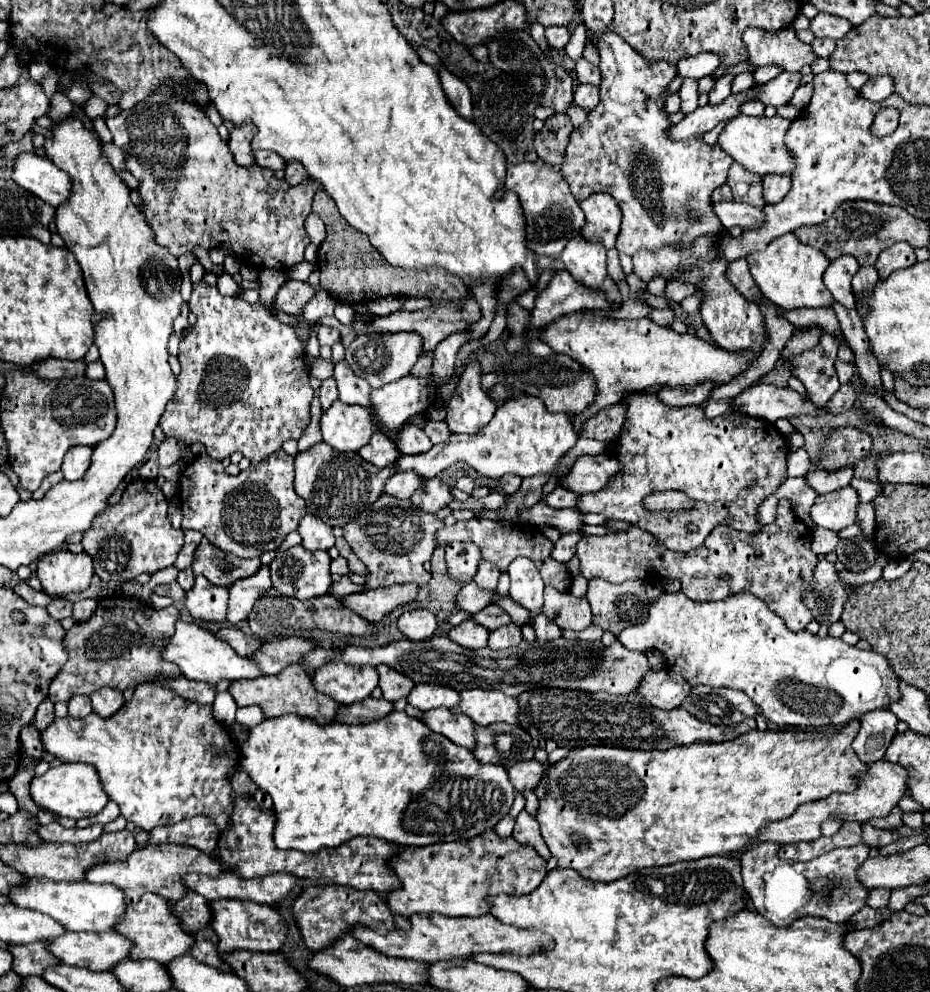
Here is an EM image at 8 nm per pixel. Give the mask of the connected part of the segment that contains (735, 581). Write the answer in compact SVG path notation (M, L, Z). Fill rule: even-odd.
M779 500L777 520L767 524L761 532L747 534L719 524L705 538L703 546L687 554L667 552L663 546L657 546L649 532L631 526L629 530L615 530L605 536L583 534L577 544L577 556L581 560L581 574L587 580L603 578L613 584L627 580L679 580L681 592L701 602L723 600L737 592L751 592L759 596L769 610L781 616L785 626L793 632L803 630L813 620L813 614L805 608L805 592L809 592L813 582L817 554L811 550L809 526L797 520L789 500ZM721 574L729 574L731 580L719 582L717 578Z

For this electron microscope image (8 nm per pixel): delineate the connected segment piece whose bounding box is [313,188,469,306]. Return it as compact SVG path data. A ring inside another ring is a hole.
M319 188L313 198L313 212L325 222L327 226L327 238L319 246L317 252L317 264L321 270L321 290L325 290L329 296L333 296L337 302L343 304L369 304L377 298L387 298L393 294L405 296L405 298L427 298L433 304L435 302L465 302L469 298L467 286L457 278L451 276L445 270L405 270L405 268L393 268L387 264L381 254L369 244L367 236L351 228L345 218L337 212L337 206L333 198Z

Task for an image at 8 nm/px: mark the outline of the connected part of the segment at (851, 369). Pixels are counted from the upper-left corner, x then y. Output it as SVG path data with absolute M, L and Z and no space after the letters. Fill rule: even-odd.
M837 360L837 364L835 364L835 372L837 372L839 382L841 382L841 384L847 384L849 378L855 374L855 366L849 364L849 362L841 362L841 360Z

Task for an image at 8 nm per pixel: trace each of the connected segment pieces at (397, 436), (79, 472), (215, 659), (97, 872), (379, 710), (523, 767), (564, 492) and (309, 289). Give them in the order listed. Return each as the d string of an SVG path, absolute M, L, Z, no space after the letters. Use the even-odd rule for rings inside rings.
M407 424L407 426L403 426L395 432L387 432L387 434L393 440L397 440L397 446L403 454L421 454L421 452L429 452L429 448L433 448L427 434L413 424Z
M71 448L67 454L65 454L65 460L63 460L63 466L61 466L61 472L65 474L65 480L79 480L83 478L83 474L87 472L89 464L91 464L91 452L93 448Z
M179 620L175 626L175 634L169 640L169 644L163 646L165 660L177 664L181 668L181 674L189 680L197 682L211 682L217 684L219 680L241 680L241 678L259 678L261 670L251 658L237 656L237 652L221 638L217 638L213 632L201 628L195 622L183 622Z
M151 844L145 848L137 848L125 862L105 862L99 866L93 866L85 880L87 882L111 882L115 886L119 886L121 890L125 890L127 902L129 904L137 904L137 900L145 894L145 892L153 892L157 896L163 896L169 902L177 902L183 900L187 894L185 884L181 882L185 874L197 872L197 874L205 874L205 876L219 876L223 872L227 872L229 866L225 862L221 862L221 858L217 856L207 856L205 852L193 848L193 846L177 846L177 844Z
M367 698L363 702L351 704L351 706L341 706L335 722L345 722L345 724L371 724L373 720L385 718L389 712L393 712L393 704L385 698L375 700Z
M529 760L529 762L517 762L513 764L507 772L509 772L509 780L515 786L515 790L525 792L525 790L535 790L535 786L539 784L541 776L543 776L543 764L539 764L537 760Z
M557 486L547 498L543 498L543 502L549 504L551 508L573 508L573 510L579 510L577 500L579 500L579 494L573 494L563 486Z
M287 280L279 292L277 292L277 300L275 306L283 312L289 314L301 314L303 306L315 296L315 288L307 282L297 282L297 280Z

